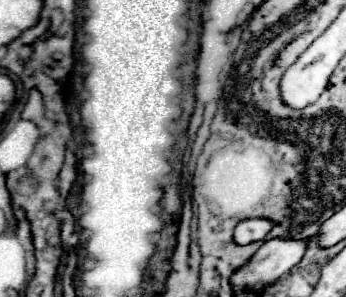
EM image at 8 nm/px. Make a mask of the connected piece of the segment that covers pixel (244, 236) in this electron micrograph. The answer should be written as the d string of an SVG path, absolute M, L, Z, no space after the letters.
M254 218L254 220L246 220L240 222L234 230L234 242L244 246L244 244L252 244L258 240L264 240L266 234L270 232L270 222L262 222L262 218Z

